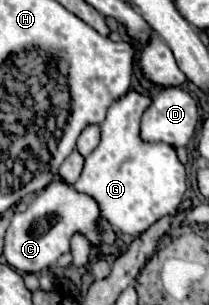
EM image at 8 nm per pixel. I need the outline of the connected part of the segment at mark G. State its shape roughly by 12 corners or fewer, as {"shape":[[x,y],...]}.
{"shape":[[150,96],[108,108],[76,192],[120,232],[174,214],[186,170],[140,138]]}

